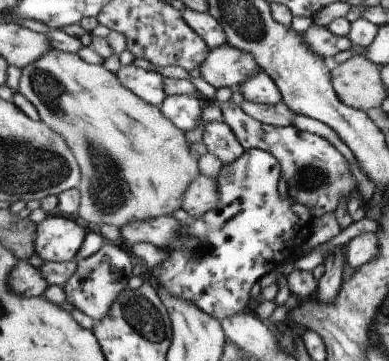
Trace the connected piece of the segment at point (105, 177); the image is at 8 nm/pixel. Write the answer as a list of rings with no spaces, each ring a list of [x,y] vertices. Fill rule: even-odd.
[[[52,48],[37,62],[21,69],[17,92],[37,108],[41,120],[65,140],[73,153],[75,164],[80,168],[77,215],[90,225],[89,230],[102,224],[113,224],[120,229],[135,220],[169,216],[181,208],[181,196],[189,184],[201,176],[198,160],[191,157],[187,133],[169,122],[160,106],[150,104],[125,88],[104,65],[89,64],[77,53]]]

